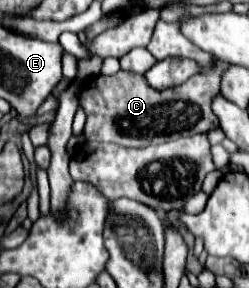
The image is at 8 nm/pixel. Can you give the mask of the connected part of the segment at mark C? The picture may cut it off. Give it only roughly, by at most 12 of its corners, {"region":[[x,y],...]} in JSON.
{"region":[[229,64],[155,90],[119,70],[83,84],[83,136],[125,148],[219,128]]}

